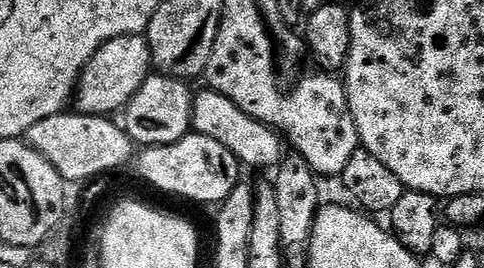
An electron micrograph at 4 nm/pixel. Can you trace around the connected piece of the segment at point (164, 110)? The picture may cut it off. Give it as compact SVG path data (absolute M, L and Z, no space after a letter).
M150 73L139 86L137 92L131 97L130 101L123 110L125 123L123 122L123 130L134 144L140 145L142 148L162 147L163 145L171 145L175 141L179 141L191 131L191 90L181 79L172 79L169 73Z

